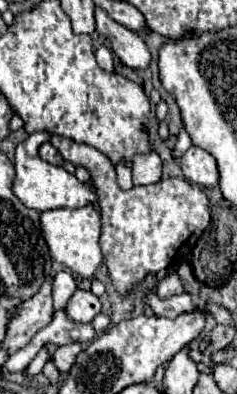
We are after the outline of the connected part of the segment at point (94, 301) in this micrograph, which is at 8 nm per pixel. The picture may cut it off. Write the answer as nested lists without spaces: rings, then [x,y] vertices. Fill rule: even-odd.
[[[80,289],[72,295],[72,299],[66,305],[68,315],[78,323],[90,323],[100,313],[100,309],[102,309],[100,299],[92,295],[92,291],[80,291]]]

